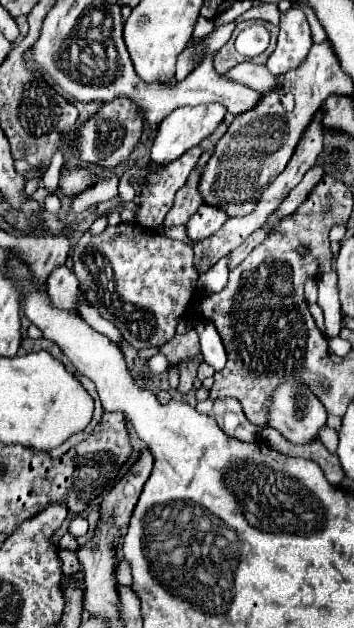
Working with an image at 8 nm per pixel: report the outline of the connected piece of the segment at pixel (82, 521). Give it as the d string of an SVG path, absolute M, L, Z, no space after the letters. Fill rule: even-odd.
M79 515L76 516L75 519L71 521L68 532L72 536L78 538L80 536L85 535L88 529L89 529L89 524L87 519Z

